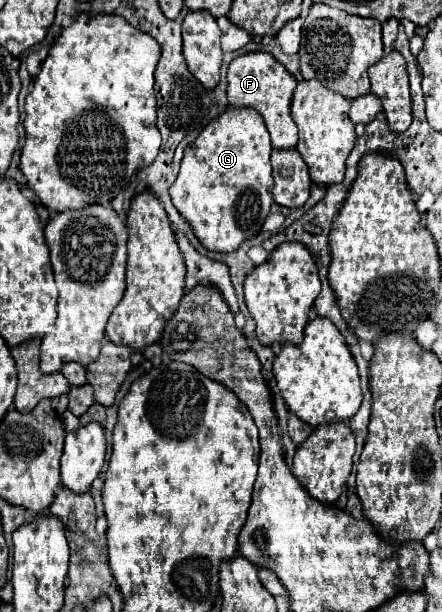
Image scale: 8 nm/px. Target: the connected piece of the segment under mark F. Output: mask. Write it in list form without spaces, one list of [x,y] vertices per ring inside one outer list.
[[[247,53],[231,61],[227,71],[227,81],[229,81],[229,87],[227,87],[229,105],[255,109],[263,117],[271,133],[273,149],[295,149],[299,137],[289,111],[289,103],[297,85],[295,77],[291,77],[287,69],[279,65],[271,53]]]

